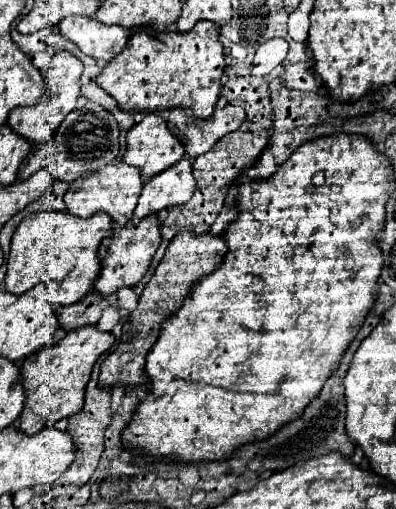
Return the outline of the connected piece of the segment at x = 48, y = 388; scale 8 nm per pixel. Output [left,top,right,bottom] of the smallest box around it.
[19,326,115,434]

